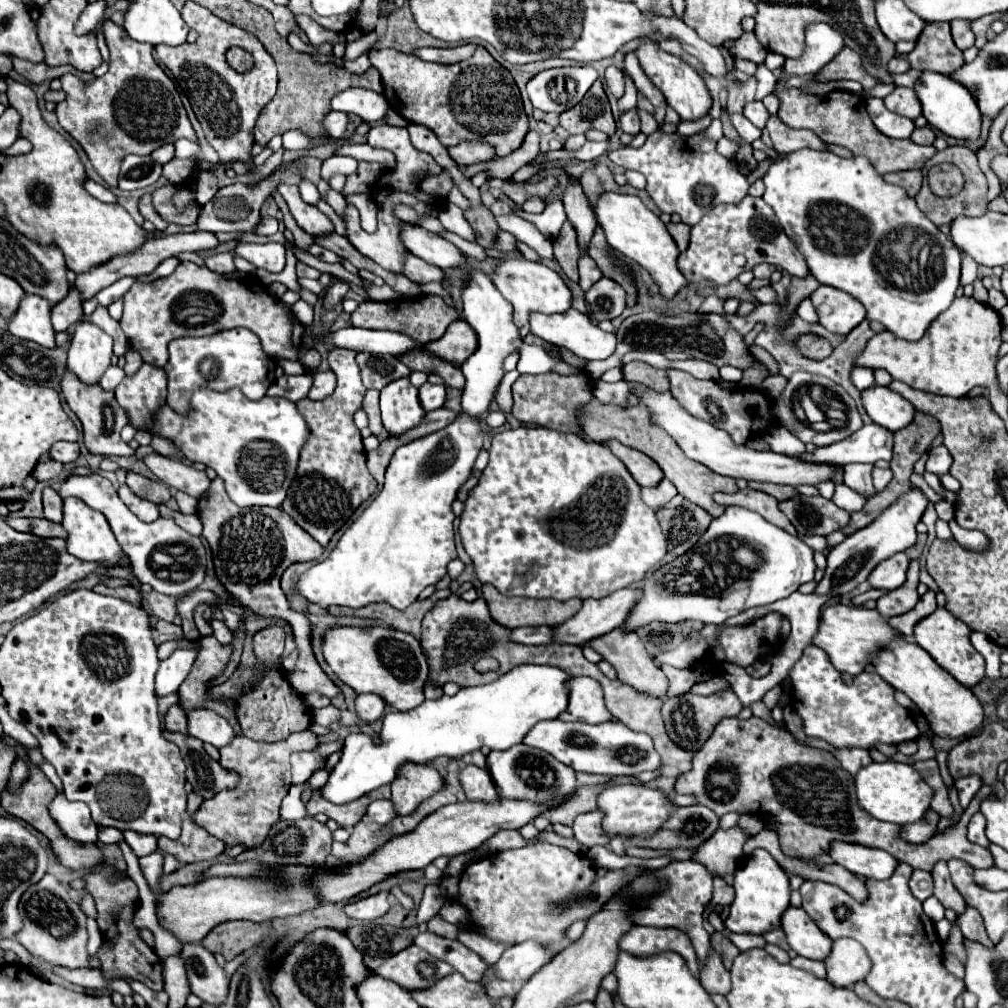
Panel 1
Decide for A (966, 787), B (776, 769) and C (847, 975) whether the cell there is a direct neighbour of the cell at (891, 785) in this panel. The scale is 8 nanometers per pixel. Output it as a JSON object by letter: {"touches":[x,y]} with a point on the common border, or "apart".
{"A":"apart","B":{"touches":[869,812]},"C":"apart"}

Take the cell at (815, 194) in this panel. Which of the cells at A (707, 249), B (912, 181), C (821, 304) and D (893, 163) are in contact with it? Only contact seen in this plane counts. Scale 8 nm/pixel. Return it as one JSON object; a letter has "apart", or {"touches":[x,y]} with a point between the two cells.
{"A":{"touches":[786,234]},"B":{"touches":[898,186]},"C":{"touches":[848,294]},"D":{"touches":[870,162]}}

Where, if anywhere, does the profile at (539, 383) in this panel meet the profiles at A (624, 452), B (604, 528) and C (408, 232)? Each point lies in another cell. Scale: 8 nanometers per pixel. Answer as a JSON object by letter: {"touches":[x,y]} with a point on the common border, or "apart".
{"A":"apart","B":{"touches":[552,428]},"C":"apart"}

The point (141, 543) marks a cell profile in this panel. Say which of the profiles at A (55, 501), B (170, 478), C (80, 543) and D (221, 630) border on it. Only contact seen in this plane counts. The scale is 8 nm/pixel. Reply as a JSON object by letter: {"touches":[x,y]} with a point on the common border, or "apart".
{"A":{"touches":[59,494]},"B":"apart","C":{"touches":[107,523]},"D":"apart"}

